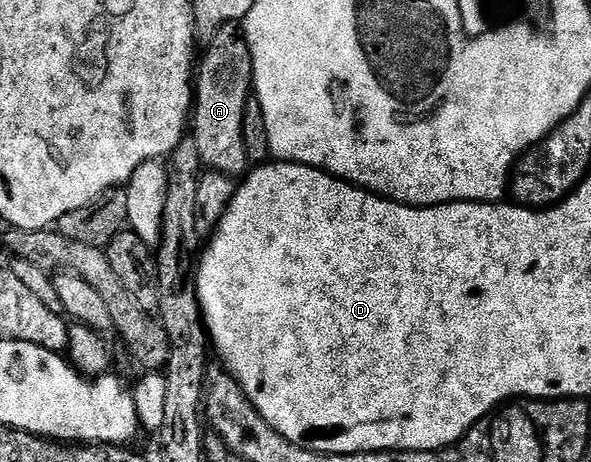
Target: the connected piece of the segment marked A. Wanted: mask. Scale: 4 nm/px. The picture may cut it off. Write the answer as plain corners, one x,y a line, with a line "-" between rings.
230,22
213,36
213,40
206,43
201,61
197,66
197,77
193,82
193,113
189,119
189,134
195,138
197,152
200,153
202,165
208,171
228,176
243,176
248,173
249,163
245,156
245,140
243,129
245,128
245,108
247,102
253,97
253,56
247,43
247,37
243,34
243,27
238,22

